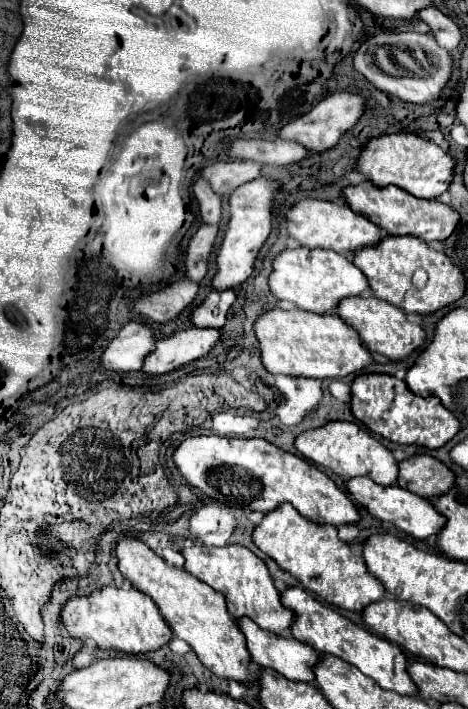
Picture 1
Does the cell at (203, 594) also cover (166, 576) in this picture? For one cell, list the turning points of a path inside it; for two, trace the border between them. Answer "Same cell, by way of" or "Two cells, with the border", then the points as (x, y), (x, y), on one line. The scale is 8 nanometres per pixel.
Same cell, by way of (186, 580)

